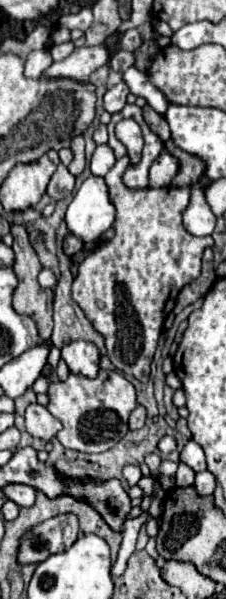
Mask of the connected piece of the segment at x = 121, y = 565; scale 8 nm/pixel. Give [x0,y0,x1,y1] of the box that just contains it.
[111,498,151,578]

